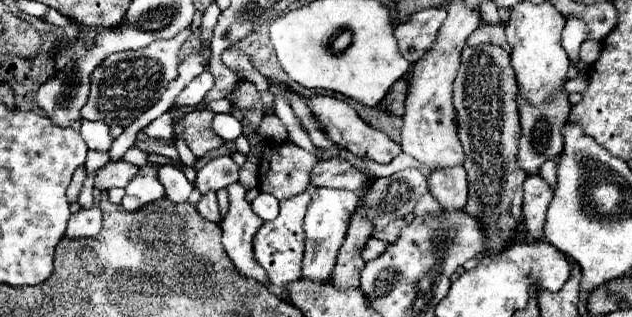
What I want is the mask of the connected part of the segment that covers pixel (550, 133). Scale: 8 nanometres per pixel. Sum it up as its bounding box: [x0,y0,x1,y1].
[517,90,571,174]

